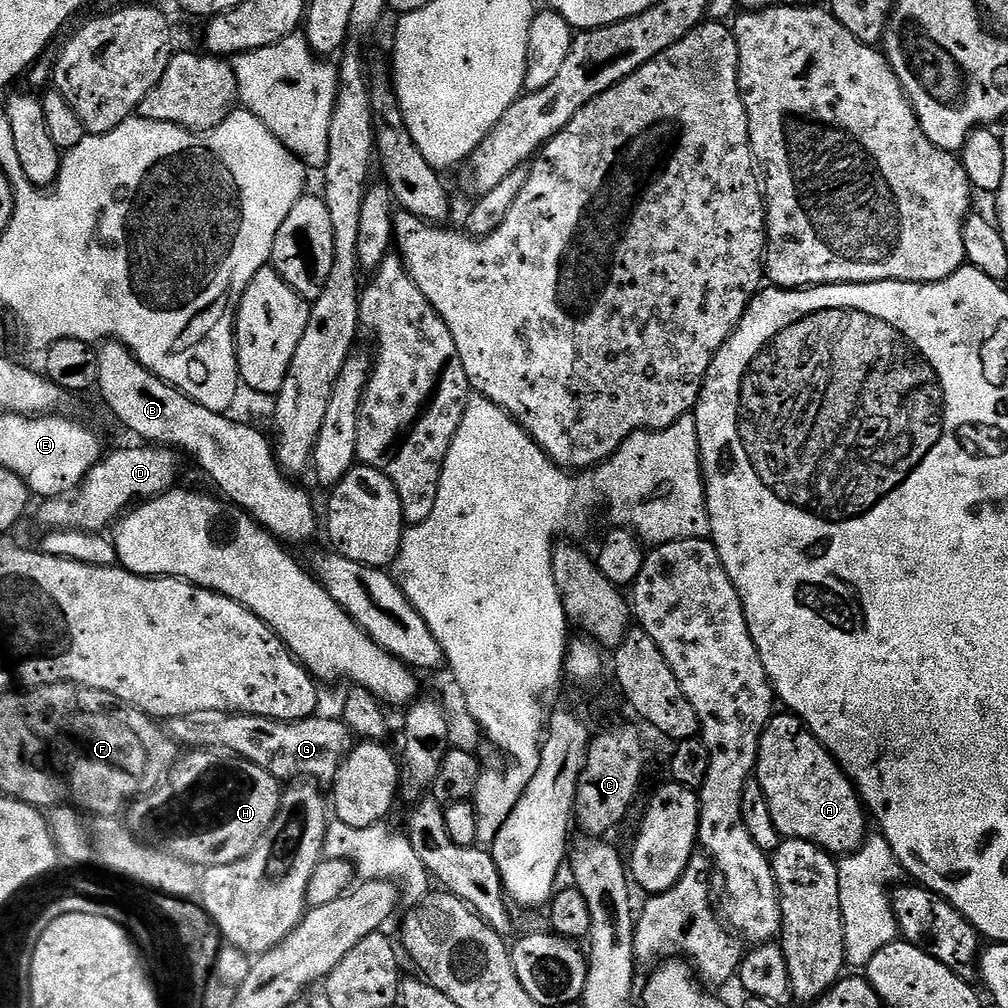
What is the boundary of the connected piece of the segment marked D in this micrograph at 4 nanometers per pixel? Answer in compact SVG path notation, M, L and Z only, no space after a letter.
M163 446L140 447L144 448L120 448L109 456L108 453L101 455L75 492L45 499L40 508L40 520L45 529L79 528L81 532L103 533L107 524L108 527L115 525L118 517L137 502L153 500L177 487L181 453Z

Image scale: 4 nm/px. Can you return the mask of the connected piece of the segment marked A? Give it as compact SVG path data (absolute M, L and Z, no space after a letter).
M780 714L773 715L772 720L766 726L766 730L762 734L760 739L760 749L758 750L758 760L756 761L756 770L754 773L755 779L760 779L760 788L764 791L764 800L768 803L768 812L772 815L772 824L777 833L781 837L789 840L808 840L812 844L818 845L819 848L824 849L825 852L833 854L847 854L849 852L855 852L866 839L866 831L864 832L864 816L866 820L866 809L861 801L860 794L856 790L855 784L848 779L848 775L843 772L840 768L840 764L827 750L818 742L818 738L813 736L807 728L804 727L804 721L798 716L791 714Z

